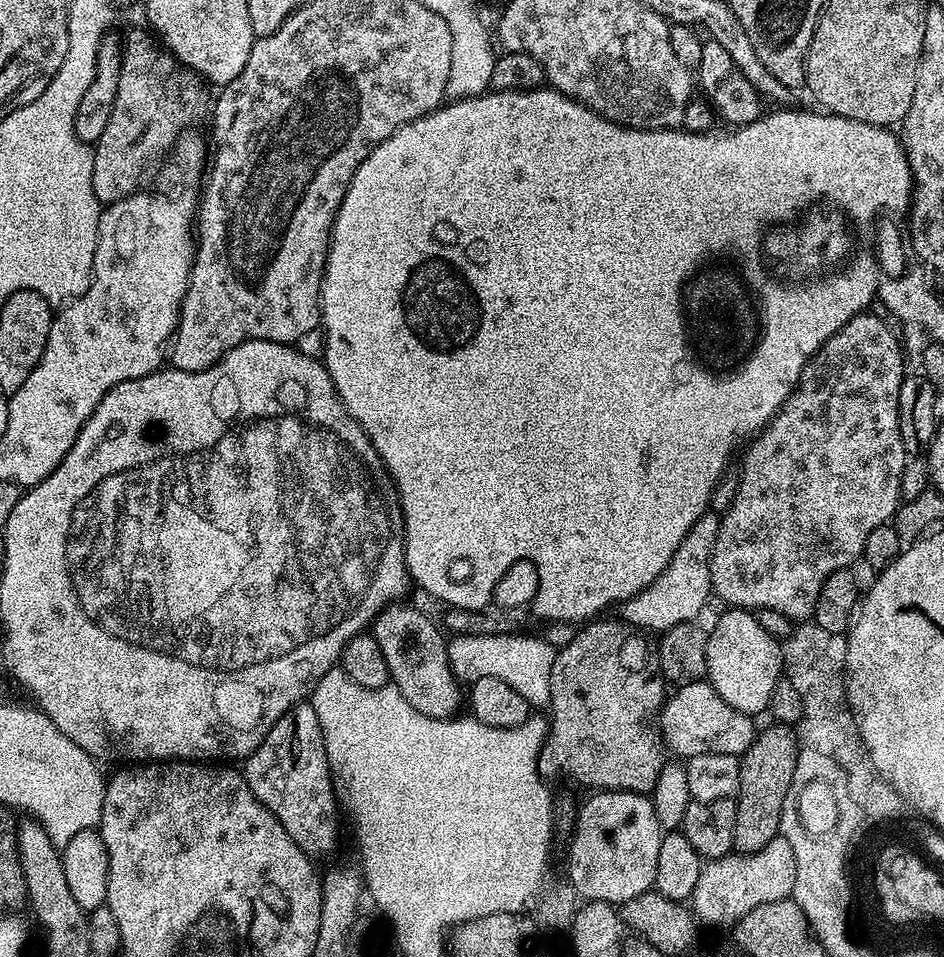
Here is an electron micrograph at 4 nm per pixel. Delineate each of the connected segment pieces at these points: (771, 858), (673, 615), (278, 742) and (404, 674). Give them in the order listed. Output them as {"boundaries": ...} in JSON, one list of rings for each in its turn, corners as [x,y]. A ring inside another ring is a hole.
{"boundaries":[[[[783,838],[770,841],[766,846],[762,846],[760,852],[755,852],[749,856],[739,854],[729,854],[709,860],[701,867],[698,874],[698,884],[694,886],[694,894],[690,901],[690,911],[701,925],[709,924],[712,928],[724,928],[735,926],[750,910],[762,906],[766,902],[778,902],[791,897],[792,887],[795,882],[795,858],[790,842]]],[[[711,510],[704,512],[702,518],[690,526],[686,538],[682,538],[678,550],[674,550],[674,558],[670,558],[658,578],[654,578],[650,586],[619,605],[618,612],[624,623],[648,634],[663,634],[674,626],[695,621],[696,615],[703,610],[708,595],[711,597],[714,592],[710,562],[719,529],[720,516]]],[[[311,703],[298,704],[278,718],[243,764],[244,781],[250,790],[282,822],[282,830],[294,838],[307,856],[328,856],[335,850],[340,840],[340,820],[336,817],[338,792],[334,787],[334,773],[328,767],[318,714],[314,714]]],[[[408,602],[389,604],[372,621],[370,631],[382,648],[382,658],[386,658],[391,683],[402,694],[402,698],[406,698],[406,702],[418,710],[418,714],[447,720],[461,711],[462,684],[452,674],[448,640],[426,613],[411,608]]]]}

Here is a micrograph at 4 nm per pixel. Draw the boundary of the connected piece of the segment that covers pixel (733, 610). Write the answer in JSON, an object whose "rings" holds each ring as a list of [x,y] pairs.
{"rings":[[[735,606],[729,607],[716,620],[712,632],[707,633],[706,642],[706,679],[712,689],[726,702],[726,706],[734,706],[744,716],[759,717],[759,712],[769,711],[772,695],[776,685],[781,683],[784,670],[784,653],[779,639],[772,637],[758,624],[751,611]]]}

